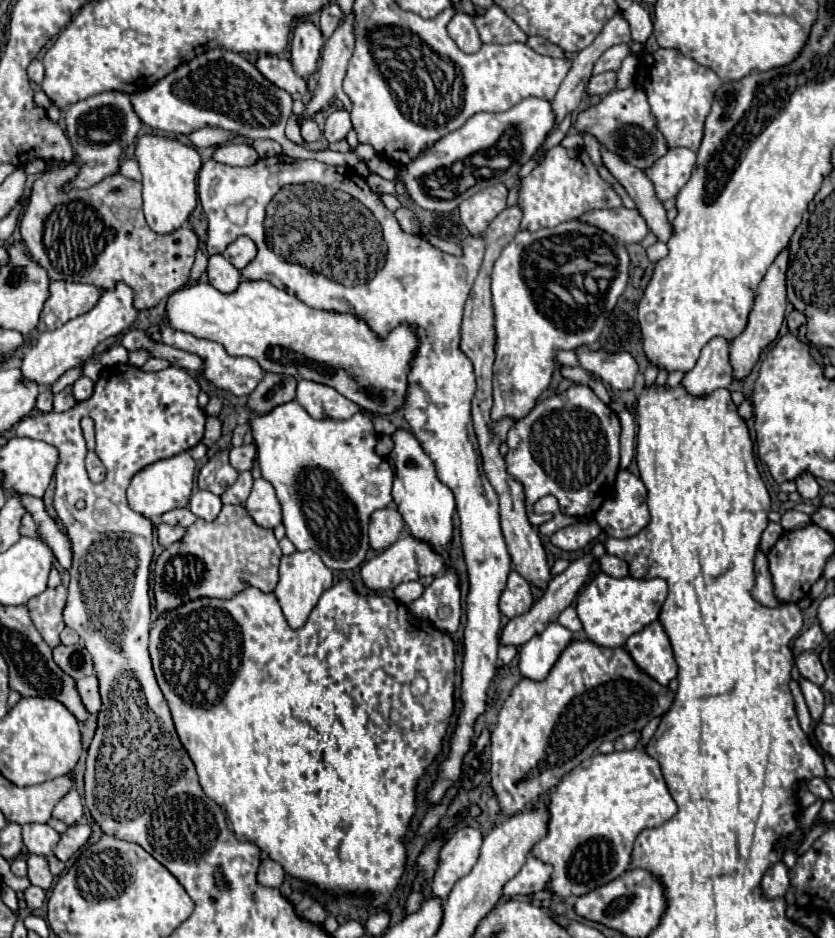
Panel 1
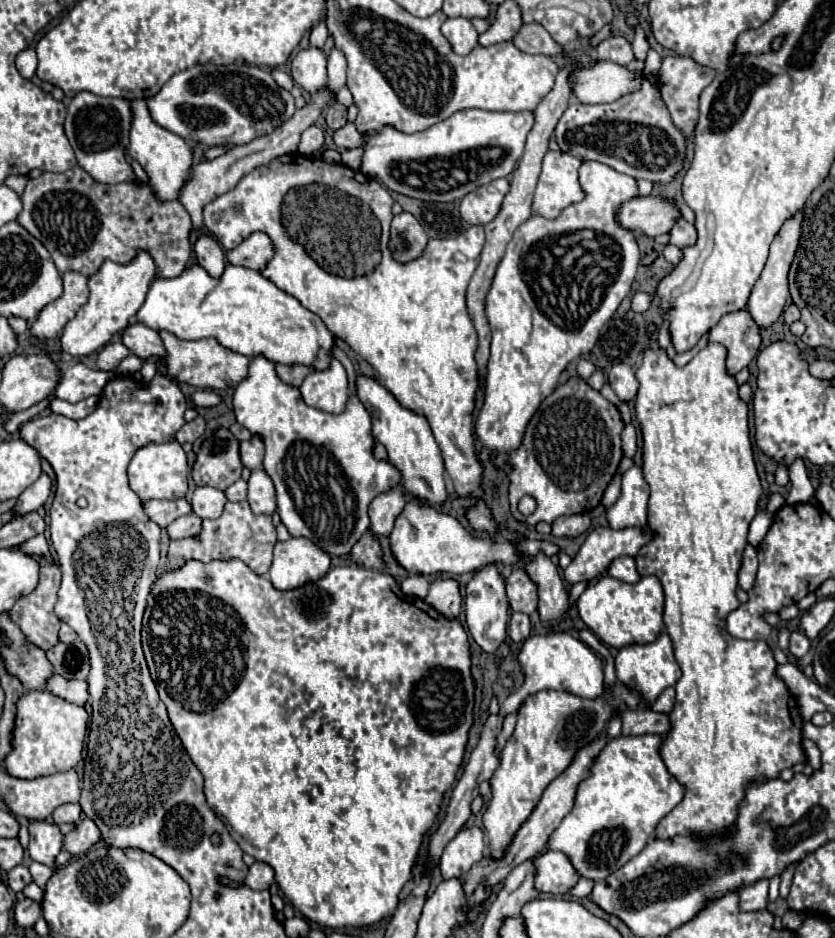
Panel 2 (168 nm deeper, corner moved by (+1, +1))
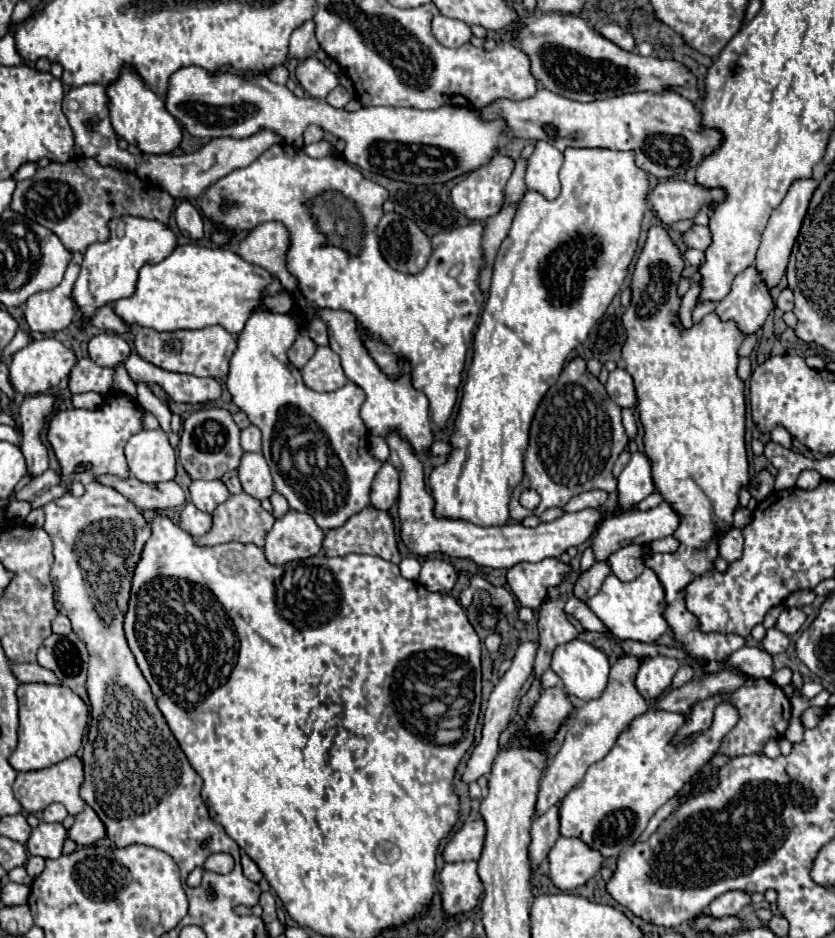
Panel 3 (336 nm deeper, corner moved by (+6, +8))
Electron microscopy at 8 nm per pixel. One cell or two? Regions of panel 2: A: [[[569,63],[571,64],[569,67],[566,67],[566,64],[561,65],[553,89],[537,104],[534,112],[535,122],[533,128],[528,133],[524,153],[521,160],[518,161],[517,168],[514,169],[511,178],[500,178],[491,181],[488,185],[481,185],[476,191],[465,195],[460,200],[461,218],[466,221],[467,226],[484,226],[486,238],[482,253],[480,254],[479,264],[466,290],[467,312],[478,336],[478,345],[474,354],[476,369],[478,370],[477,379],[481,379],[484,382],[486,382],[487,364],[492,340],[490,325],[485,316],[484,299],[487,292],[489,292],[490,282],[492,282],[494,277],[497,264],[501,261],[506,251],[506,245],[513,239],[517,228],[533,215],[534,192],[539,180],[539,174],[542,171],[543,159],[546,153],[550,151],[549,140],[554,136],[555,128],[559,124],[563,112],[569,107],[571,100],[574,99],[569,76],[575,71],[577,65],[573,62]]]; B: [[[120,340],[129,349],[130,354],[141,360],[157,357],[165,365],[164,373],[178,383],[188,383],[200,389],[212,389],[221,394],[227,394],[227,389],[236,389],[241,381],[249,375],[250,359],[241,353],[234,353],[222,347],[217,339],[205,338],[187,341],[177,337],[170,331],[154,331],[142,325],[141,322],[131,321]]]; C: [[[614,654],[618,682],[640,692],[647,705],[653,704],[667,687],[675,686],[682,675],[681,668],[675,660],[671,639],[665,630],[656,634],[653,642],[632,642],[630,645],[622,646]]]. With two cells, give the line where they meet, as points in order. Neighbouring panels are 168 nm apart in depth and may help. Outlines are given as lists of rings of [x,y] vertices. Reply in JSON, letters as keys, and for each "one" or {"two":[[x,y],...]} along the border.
{"A":{"two":[[509,179],[509,189],[501,201],[498,212],[483,225]]},"B":{"two":[[159,332],[158,334],[166,351],[162,362]]},"C":"one"}

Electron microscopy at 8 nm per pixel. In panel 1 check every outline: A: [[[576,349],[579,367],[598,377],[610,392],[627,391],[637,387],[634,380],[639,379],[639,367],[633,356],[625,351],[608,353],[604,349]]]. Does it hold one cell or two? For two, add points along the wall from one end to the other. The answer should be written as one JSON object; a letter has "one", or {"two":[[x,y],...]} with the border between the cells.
{"A":"one"}

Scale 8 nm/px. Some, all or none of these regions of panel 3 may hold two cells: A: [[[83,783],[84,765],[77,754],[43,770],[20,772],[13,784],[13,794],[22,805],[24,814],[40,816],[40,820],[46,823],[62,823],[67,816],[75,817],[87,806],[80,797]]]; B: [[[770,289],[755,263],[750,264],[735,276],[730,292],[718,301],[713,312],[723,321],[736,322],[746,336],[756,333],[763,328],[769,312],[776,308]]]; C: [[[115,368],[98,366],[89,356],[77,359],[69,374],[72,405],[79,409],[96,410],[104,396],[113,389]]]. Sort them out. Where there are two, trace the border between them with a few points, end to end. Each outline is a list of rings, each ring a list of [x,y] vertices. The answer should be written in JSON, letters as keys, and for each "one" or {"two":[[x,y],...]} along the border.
{"A":{"two":[[69,814],[59,802],[52,802],[39,813],[40,815]]},"B":"one","C":{"two":[[73,394],[95,391],[103,396]]}}

